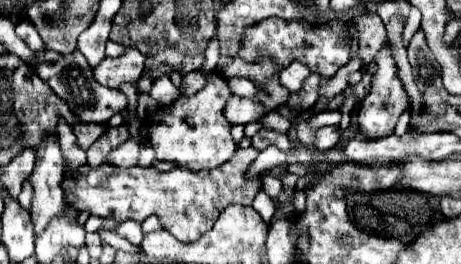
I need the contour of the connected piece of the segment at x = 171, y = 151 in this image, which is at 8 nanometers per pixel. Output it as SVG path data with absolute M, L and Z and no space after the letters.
M212 72L208 74L208 82L194 96L180 96L176 102L168 106L160 106L158 112L148 120L148 138L156 150L156 158L162 162L178 162L190 170L216 168L232 158L236 144L230 136L230 122L222 116L222 110L232 96L226 78Z

